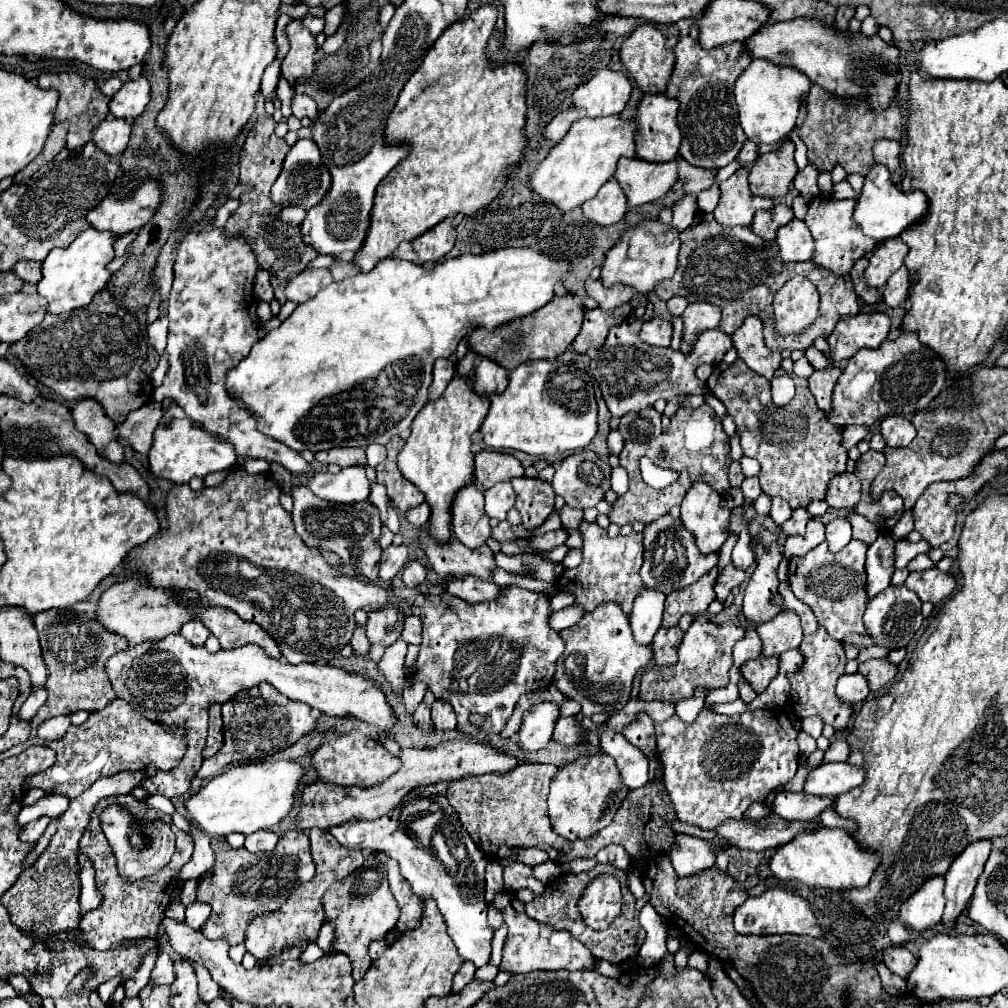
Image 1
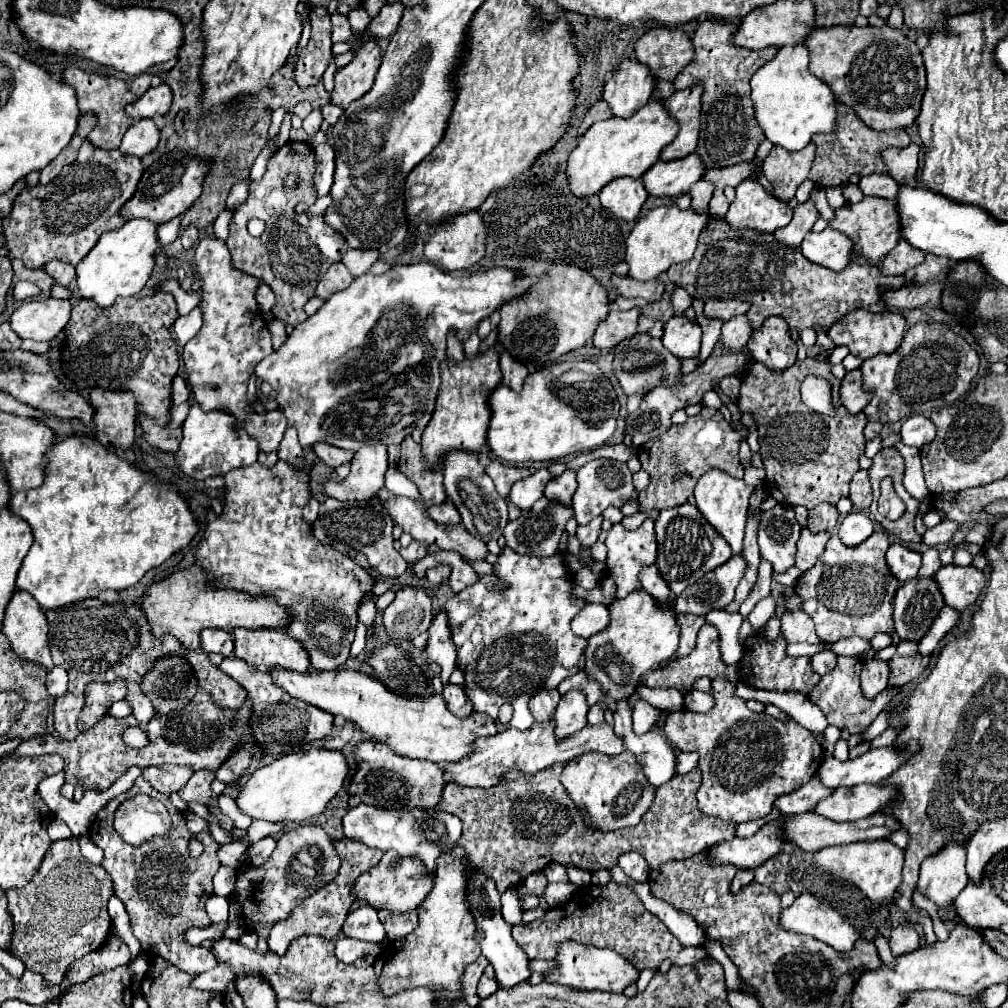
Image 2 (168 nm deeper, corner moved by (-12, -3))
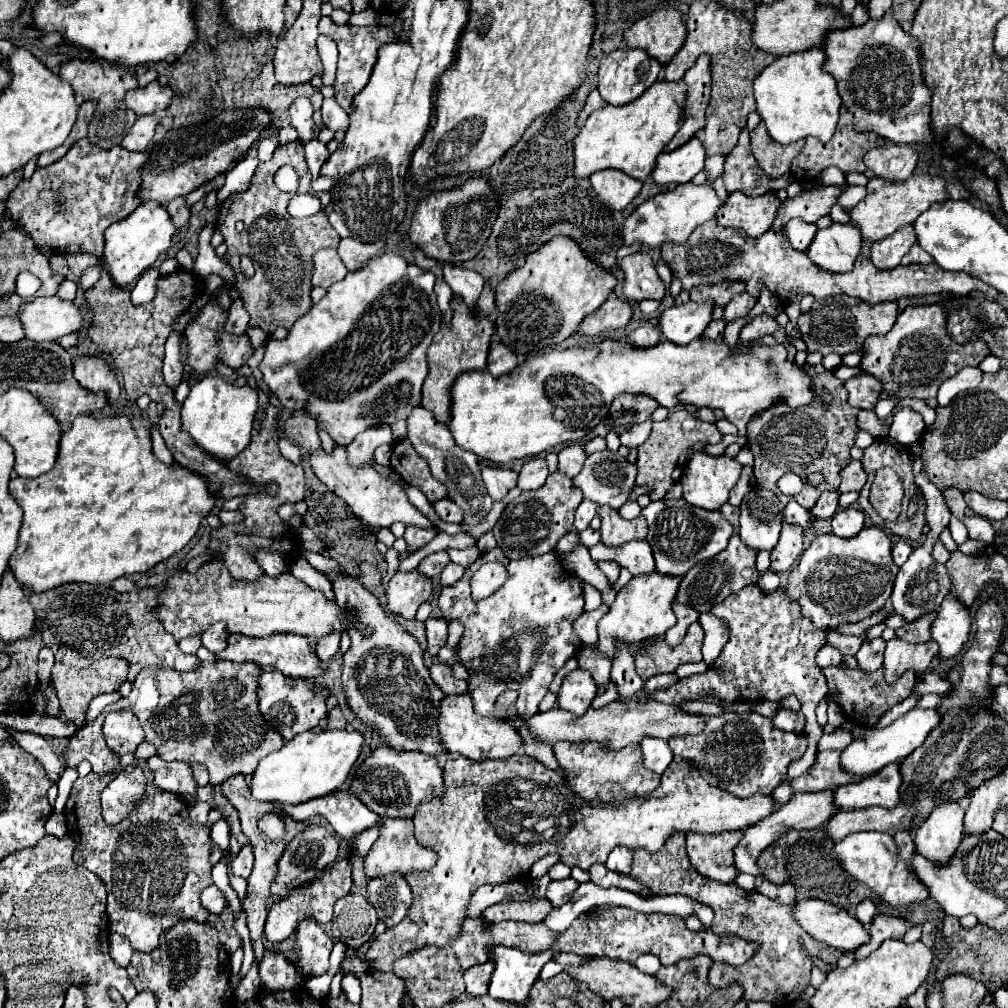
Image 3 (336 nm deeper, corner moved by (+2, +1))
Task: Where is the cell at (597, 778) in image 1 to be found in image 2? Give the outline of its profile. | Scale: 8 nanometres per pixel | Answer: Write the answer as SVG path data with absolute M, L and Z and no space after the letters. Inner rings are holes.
M586 752L564 766L560 780L578 808L586 810L588 824L600 830L636 826L656 796L656 788L646 780L642 766L632 752L622 752L620 756Z

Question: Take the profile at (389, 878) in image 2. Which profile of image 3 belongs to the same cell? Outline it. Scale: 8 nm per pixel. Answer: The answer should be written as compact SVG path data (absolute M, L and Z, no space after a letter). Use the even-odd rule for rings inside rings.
M386 818L382 822L382 828L380 828L380 836L378 840L374 842L374 846L370 848L368 856L364 858L364 874L368 880L372 878L382 878L382 876L388 876L388 874L410 874L410 872L422 872L422 870L428 870L436 864L436 854L432 850L426 850L422 848L416 838L414 838L414 826L410 820L404 820L404 818L396 818L396 820L390 820Z

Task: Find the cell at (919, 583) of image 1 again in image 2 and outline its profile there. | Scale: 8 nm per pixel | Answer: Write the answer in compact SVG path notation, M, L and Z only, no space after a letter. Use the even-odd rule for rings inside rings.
M942 566L934 580L940 584L940 592L944 592L946 604L958 612L972 606L986 586L984 574L974 566Z

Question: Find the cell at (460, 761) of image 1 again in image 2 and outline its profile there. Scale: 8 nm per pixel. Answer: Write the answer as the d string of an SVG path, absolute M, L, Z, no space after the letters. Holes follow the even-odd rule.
M552 720L550 722L536 722L528 730L508 728L504 732L498 732L496 736L476 740L474 752L460 762L452 762L448 766L446 774L450 776L450 780L456 780L458 784L464 784L464 786L490 788L490 786L500 782L500 778L504 776L506 770L520 768L528 774L536 774L540 768L548 768L554 762L568 762L572 758L586 754L586 752L592 752L592 750L608 754L608 756L616 756L616 754L624 752L626 748L624 748L622 738L614 734L614 726L608 722L602 722L598 726L586 726L568 738L554 736L554 722Z

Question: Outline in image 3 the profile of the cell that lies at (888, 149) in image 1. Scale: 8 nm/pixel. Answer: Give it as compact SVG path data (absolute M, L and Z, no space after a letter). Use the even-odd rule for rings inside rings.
M894 144L872 148L864 154L864 164L874 172L874 176L902 182L908 180L916 168L918 154L910 144Z

